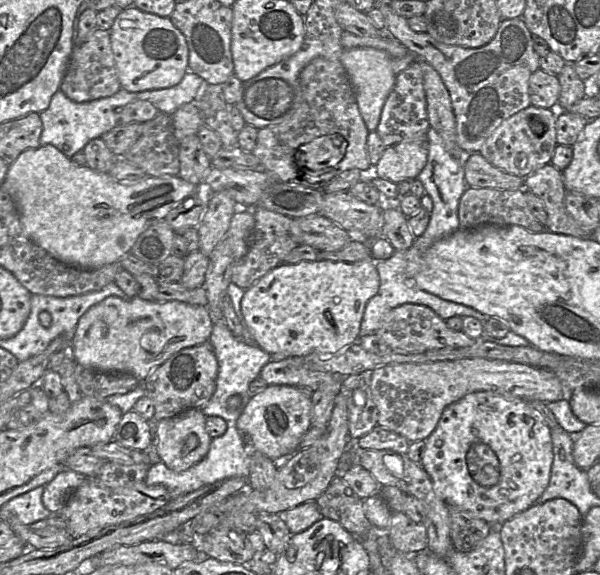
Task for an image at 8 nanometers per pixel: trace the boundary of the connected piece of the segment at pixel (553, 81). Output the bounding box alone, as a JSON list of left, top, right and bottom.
[529,70,560,108]

